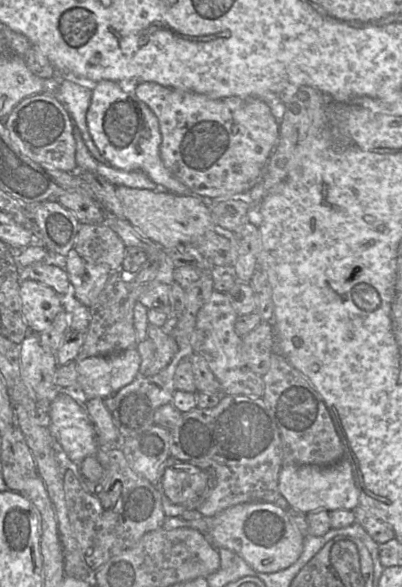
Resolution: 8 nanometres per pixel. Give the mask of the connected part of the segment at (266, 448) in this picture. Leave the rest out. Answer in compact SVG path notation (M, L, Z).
M226 395L213 408L194 408L182 413L177 424L170 429L170 457L202 469L213 469L216 486L198 507L204 518L244 503L270 503L281 497L278 488L279 473L283 467L282 443L275 415L261 397Z

